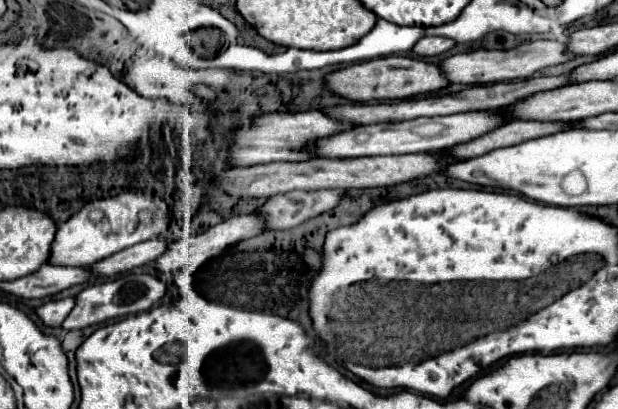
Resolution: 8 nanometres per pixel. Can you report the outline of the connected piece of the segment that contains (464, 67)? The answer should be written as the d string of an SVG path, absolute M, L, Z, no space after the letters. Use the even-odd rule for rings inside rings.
M538 39L522 43L510 51L474 51L474 53L462 53L452 55L446 61L442 61L442 69L446 71L446 77L450 83L464 83L464 85L484 85L484 83L500 83L500 81L512 81L512 79L528 79L536 71L542 71L546 67L554 67L560 63L566 63L574 59L574 55L568 55L566 43L556 39Z

